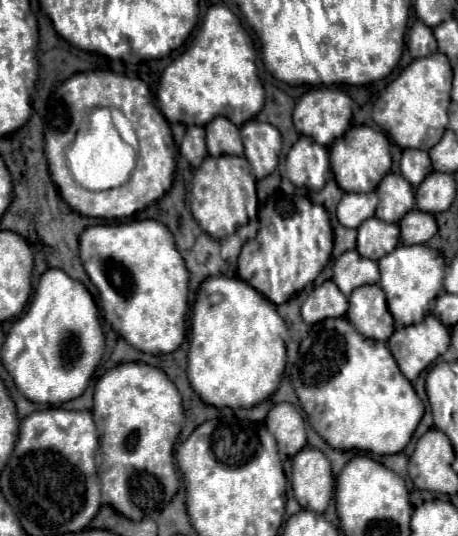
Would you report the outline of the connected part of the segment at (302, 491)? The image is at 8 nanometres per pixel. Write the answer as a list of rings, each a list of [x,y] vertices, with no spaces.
[[[305,447],[301,449],[301,453],[293,457],[293,493],[303,509],[315,513],[323,513],[327,509],[333,495],[333,473],[331,473],[329,459],[319,449]]]

